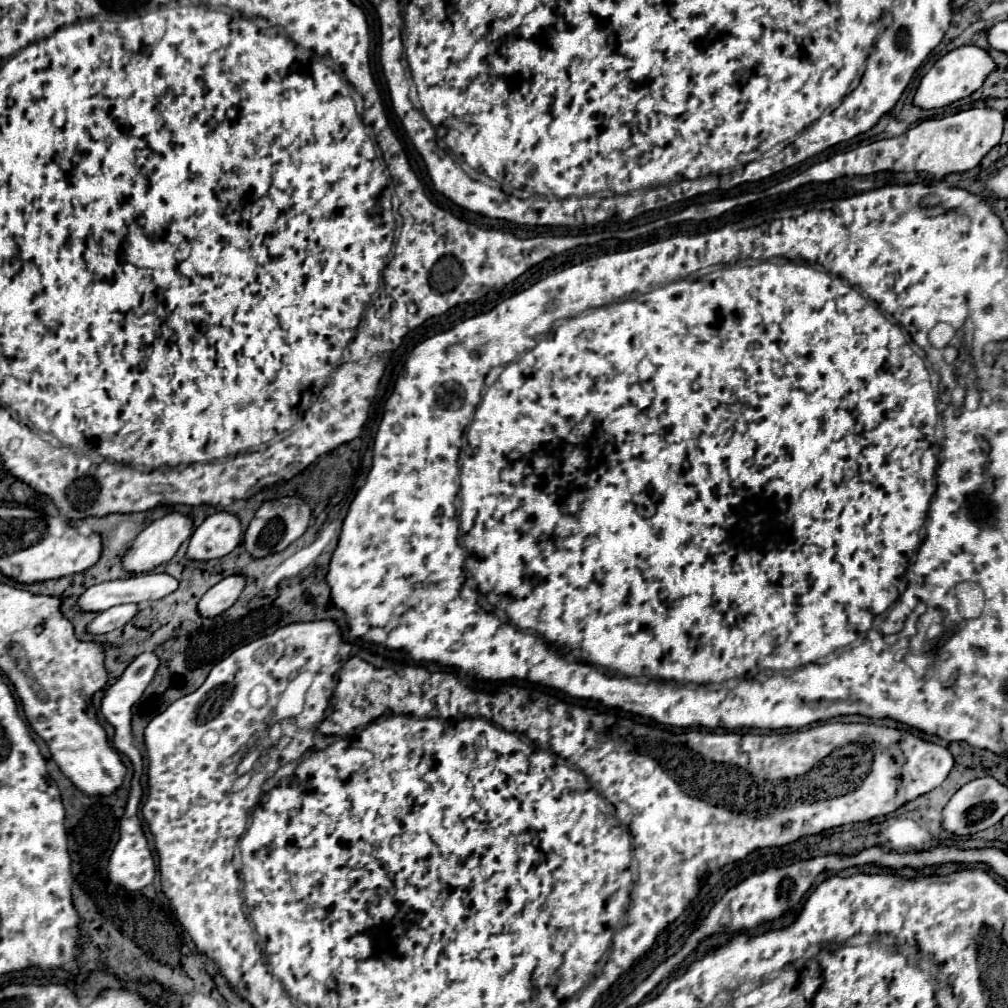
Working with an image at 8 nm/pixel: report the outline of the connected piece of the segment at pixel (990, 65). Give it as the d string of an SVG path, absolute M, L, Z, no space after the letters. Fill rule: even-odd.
M963 45L959 49L953 49L947 55L943 55L927 71L927 75L923 75L923 79L921 79L921 83L915 91L915 97L913 97L913 105L921 107L921 109L939 109L939 107L945 107L953 101L969 97L971 93L975 93L983 85L985 77L993 69L995 69L995 63L993 63L993 59L989 57L987 51L983 51L975 45Z

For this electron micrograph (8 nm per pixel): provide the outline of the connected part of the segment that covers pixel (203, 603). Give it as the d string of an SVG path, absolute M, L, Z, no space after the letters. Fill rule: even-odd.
M231 575L213 585L197 603L197 611L201 617L213 619L221 613L225 613L241 595L245 587L245 577L243 575Z

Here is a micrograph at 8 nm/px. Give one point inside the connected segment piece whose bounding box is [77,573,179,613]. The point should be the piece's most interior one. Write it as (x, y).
(138, 588)

